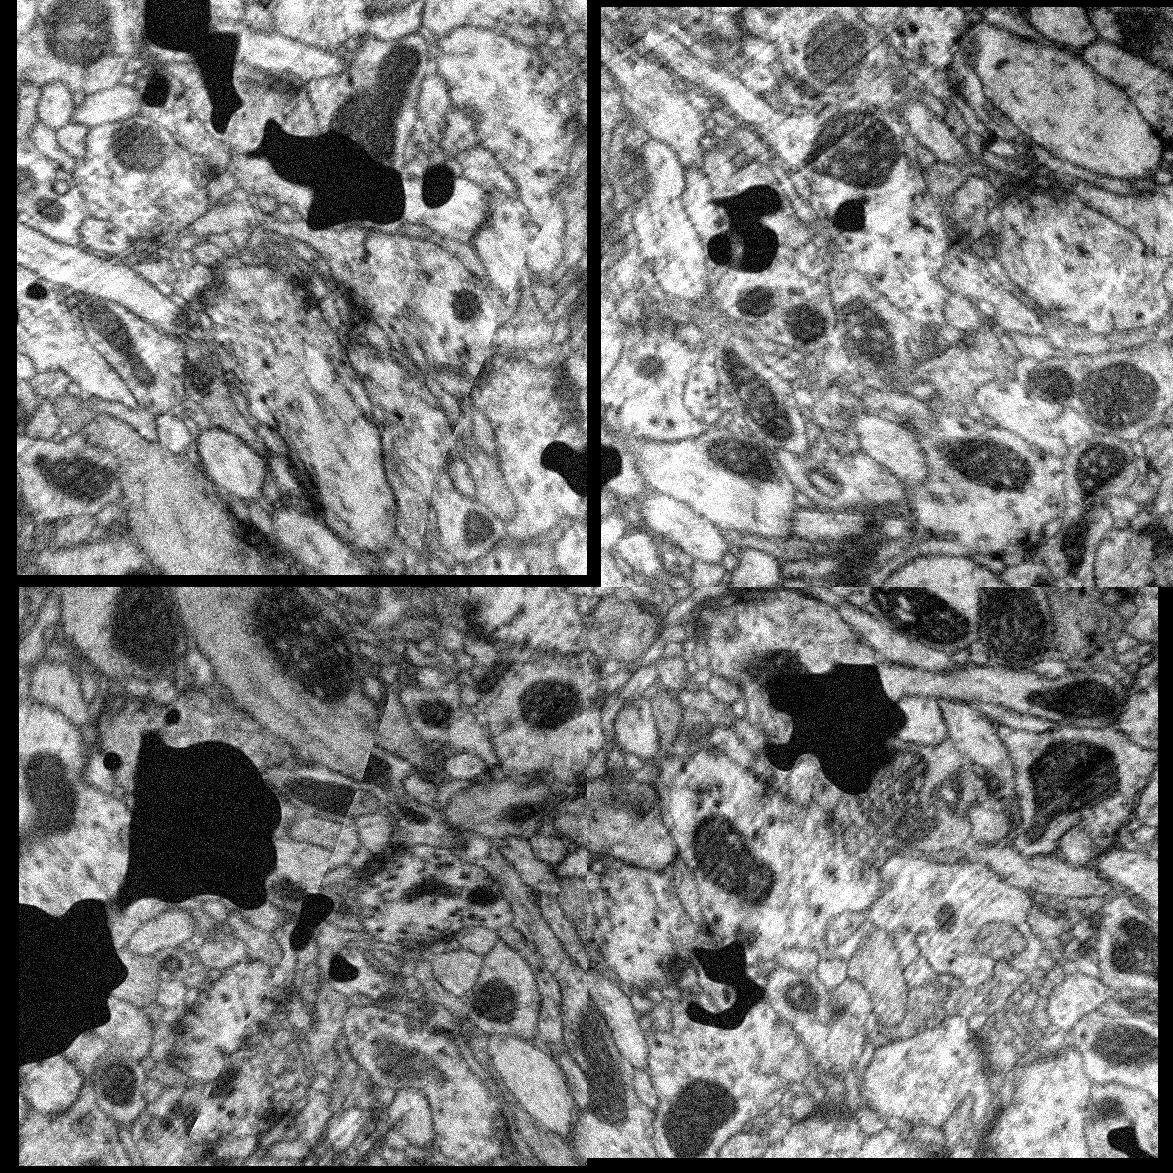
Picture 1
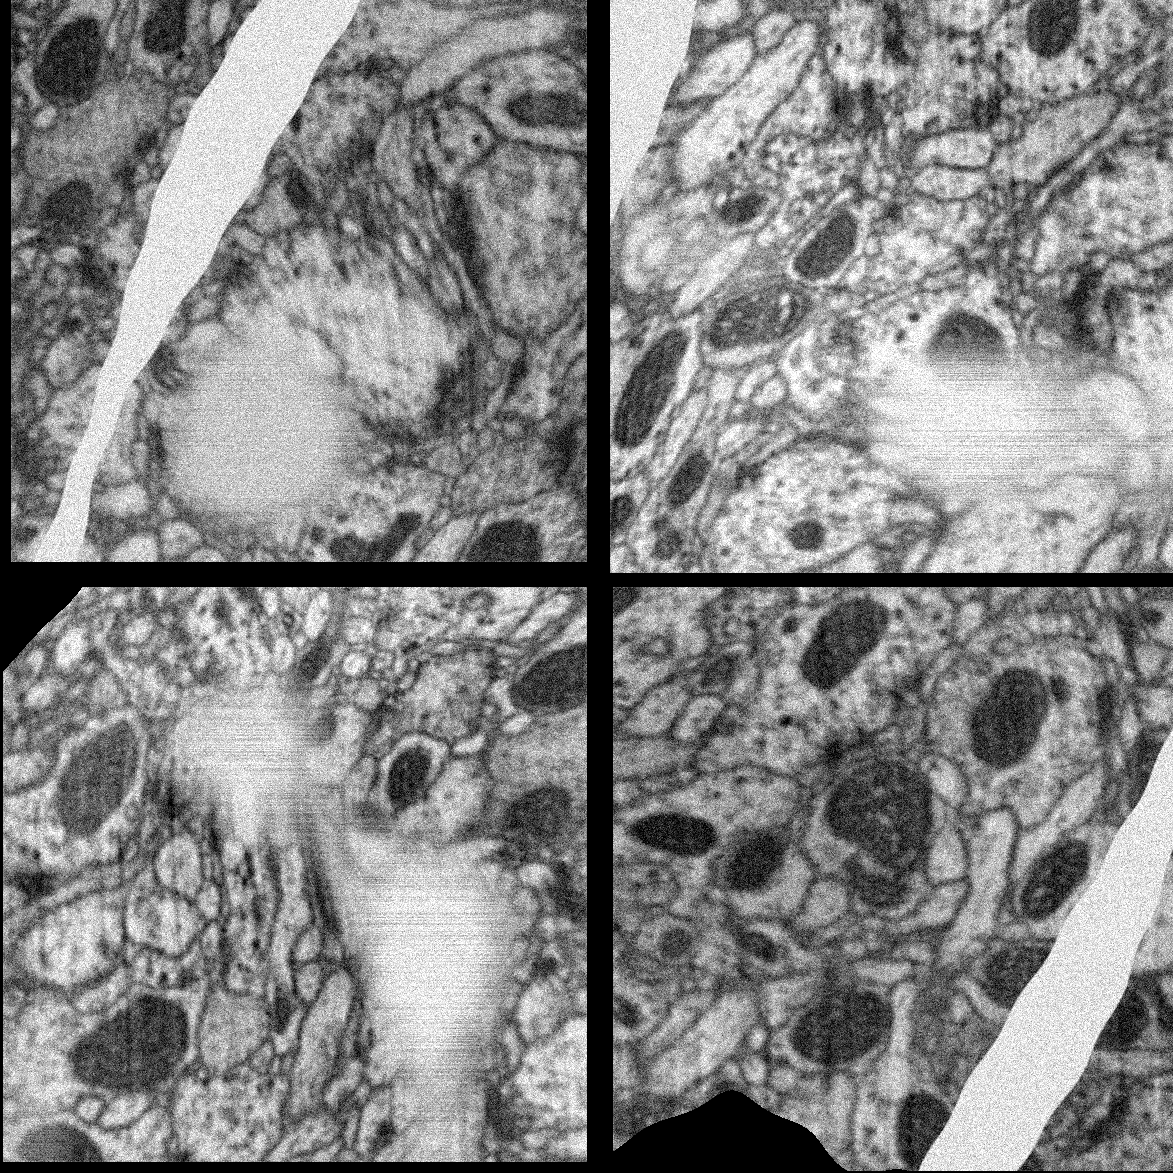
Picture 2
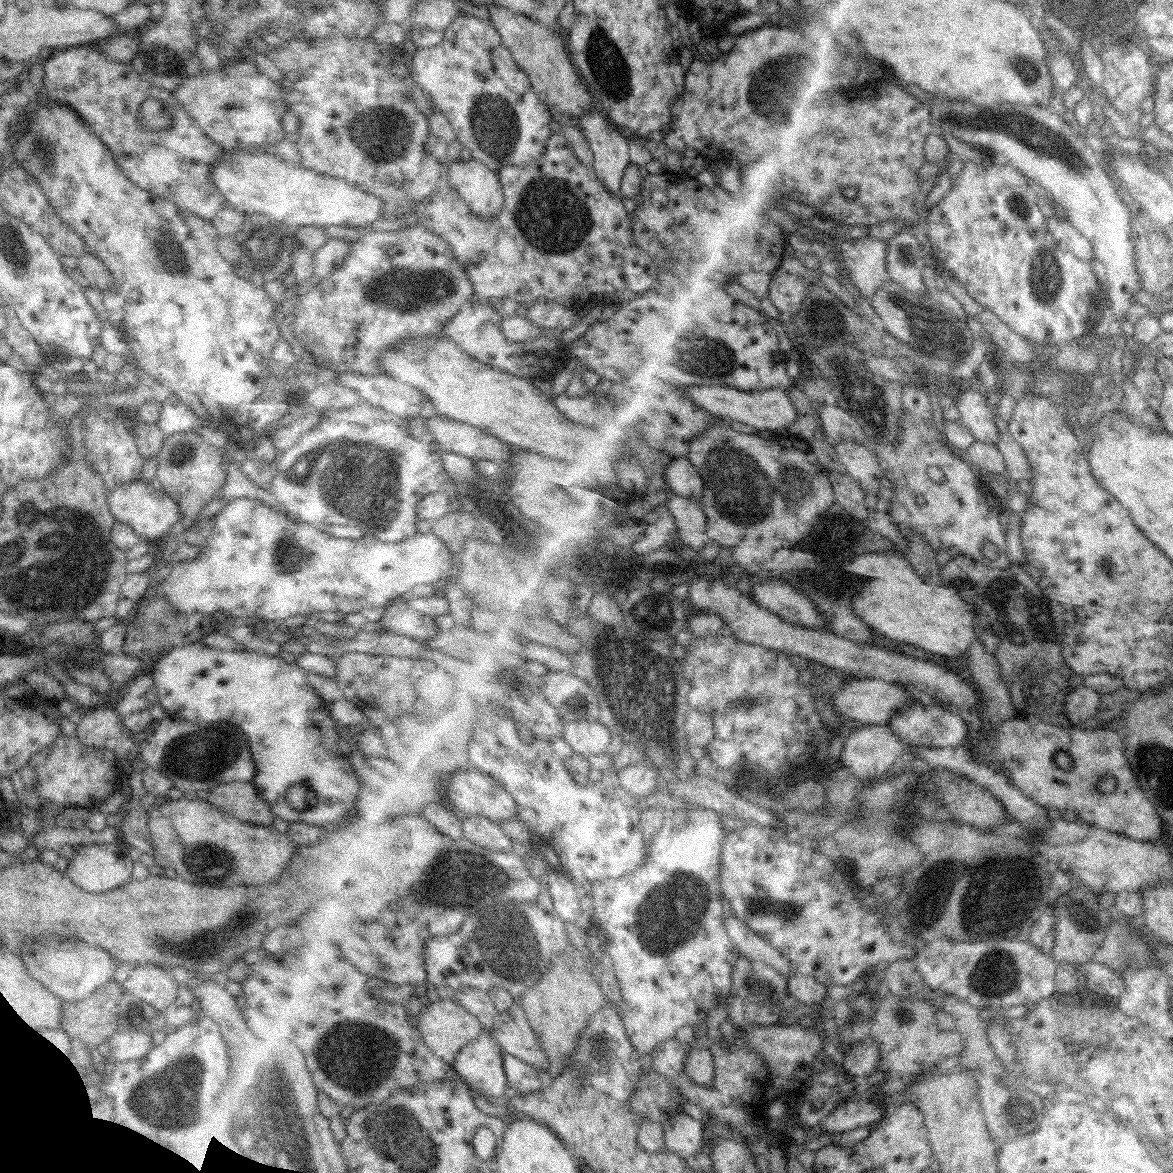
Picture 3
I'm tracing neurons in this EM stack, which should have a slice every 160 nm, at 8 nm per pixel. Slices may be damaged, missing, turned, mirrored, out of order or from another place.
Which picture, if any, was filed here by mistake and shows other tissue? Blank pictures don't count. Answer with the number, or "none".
none

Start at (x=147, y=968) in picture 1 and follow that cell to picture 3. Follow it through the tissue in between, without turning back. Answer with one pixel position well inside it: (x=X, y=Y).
(x=91, y=1022)

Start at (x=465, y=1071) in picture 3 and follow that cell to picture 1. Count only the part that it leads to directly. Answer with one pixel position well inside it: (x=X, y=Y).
(x=506, y=1000)

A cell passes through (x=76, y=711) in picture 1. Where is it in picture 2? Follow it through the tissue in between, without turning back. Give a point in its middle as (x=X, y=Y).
(x=549, y=610)

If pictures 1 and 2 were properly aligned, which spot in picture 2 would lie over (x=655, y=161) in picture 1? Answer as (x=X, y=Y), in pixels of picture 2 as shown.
(x=971, y=152)

